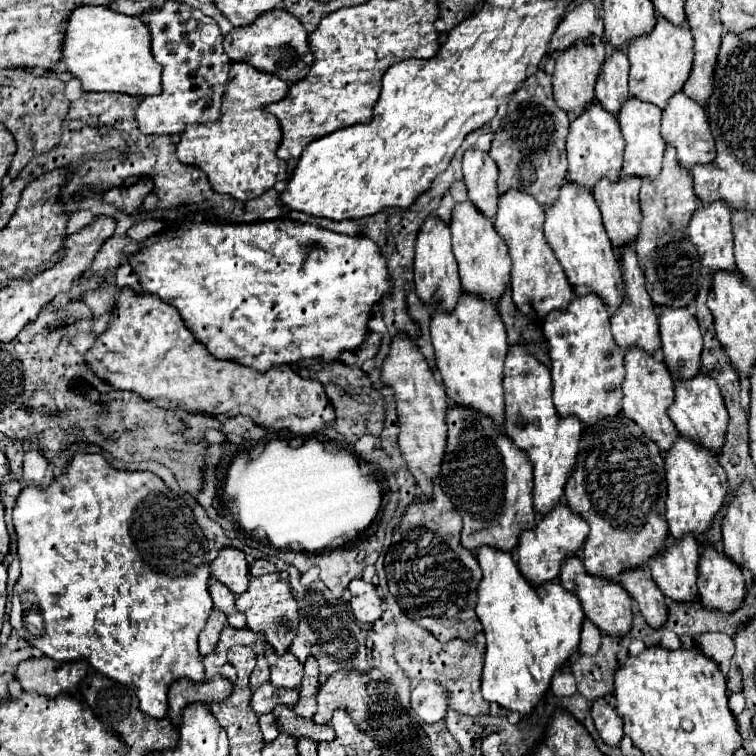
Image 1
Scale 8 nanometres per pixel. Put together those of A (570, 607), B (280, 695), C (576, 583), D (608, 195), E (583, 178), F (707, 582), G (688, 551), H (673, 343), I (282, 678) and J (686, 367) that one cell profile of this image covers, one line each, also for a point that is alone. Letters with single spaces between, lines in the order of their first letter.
A
B
C
D
E
F
G
H J
I

